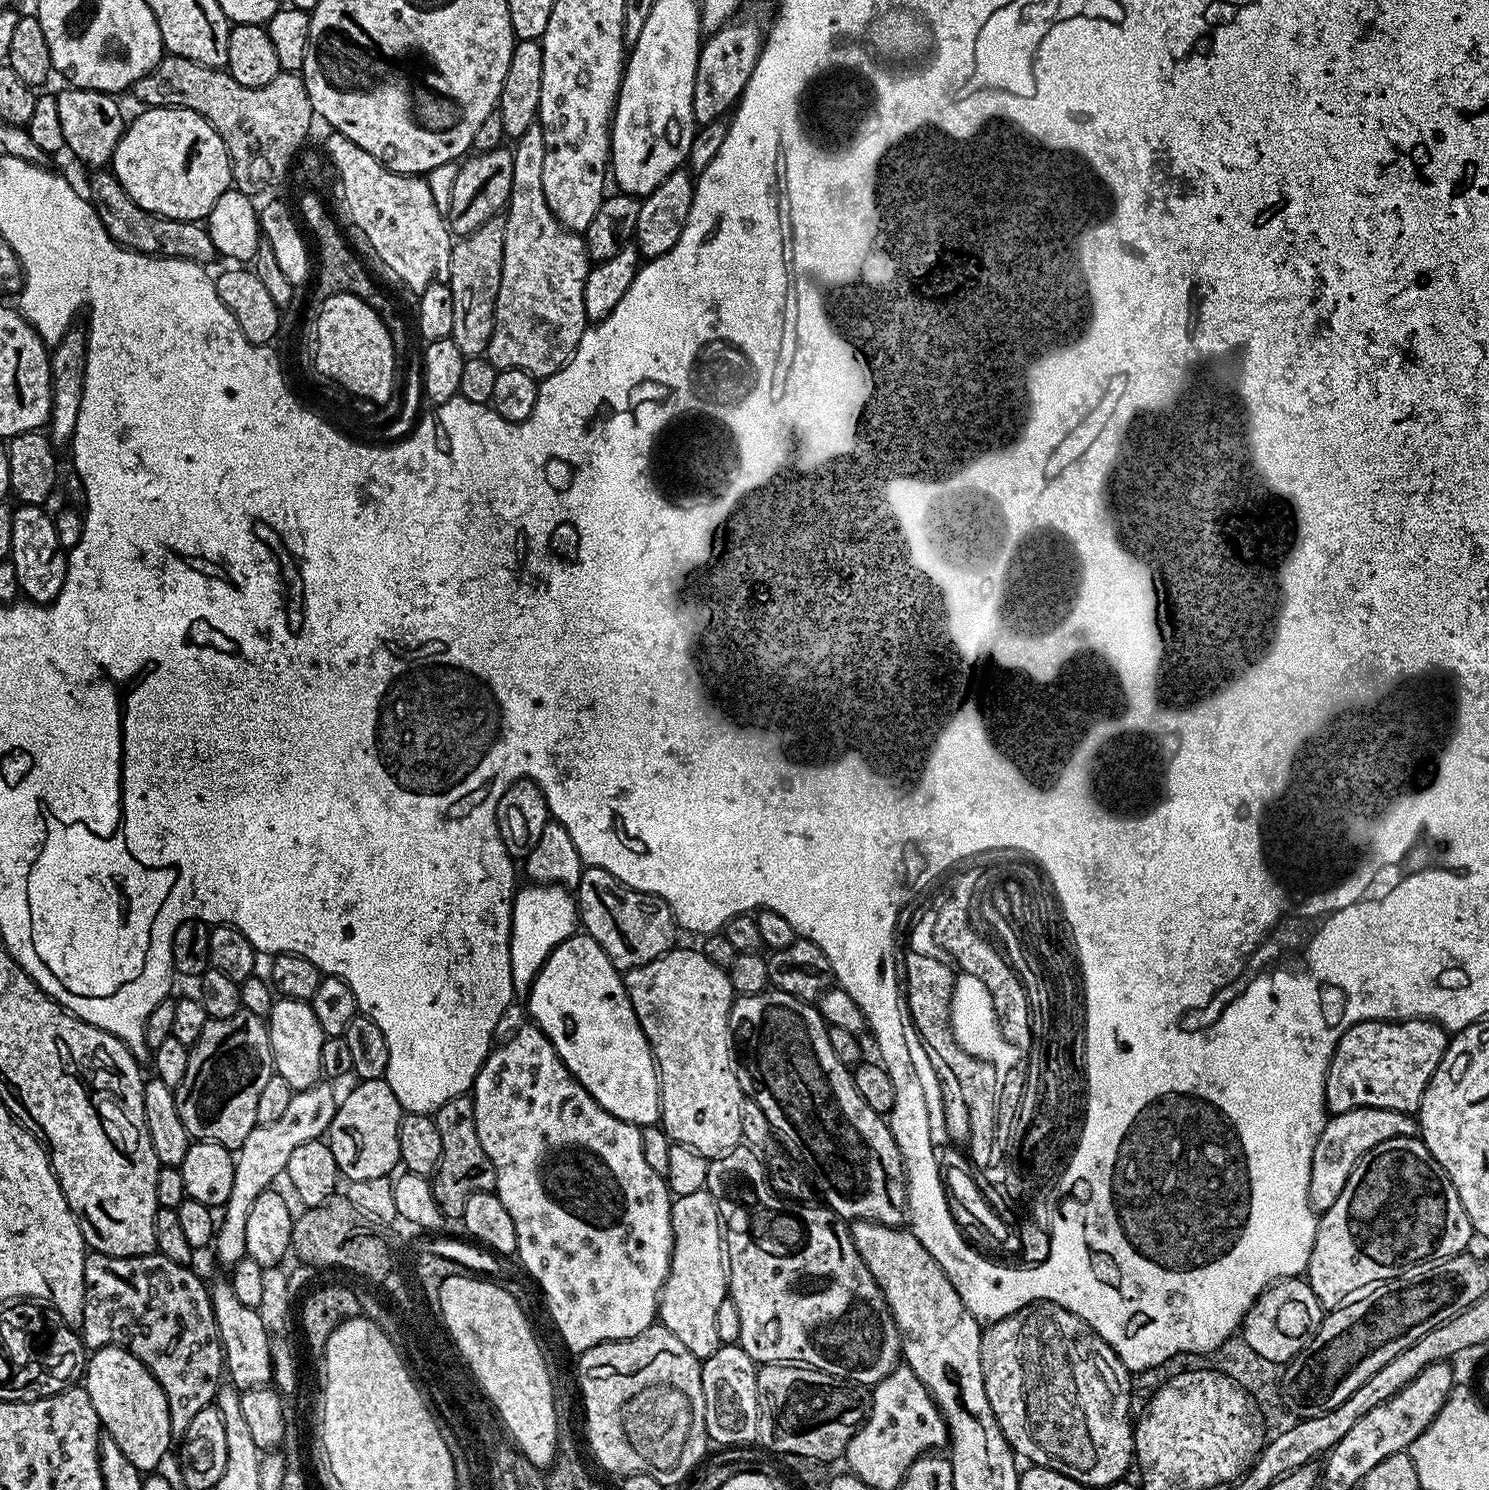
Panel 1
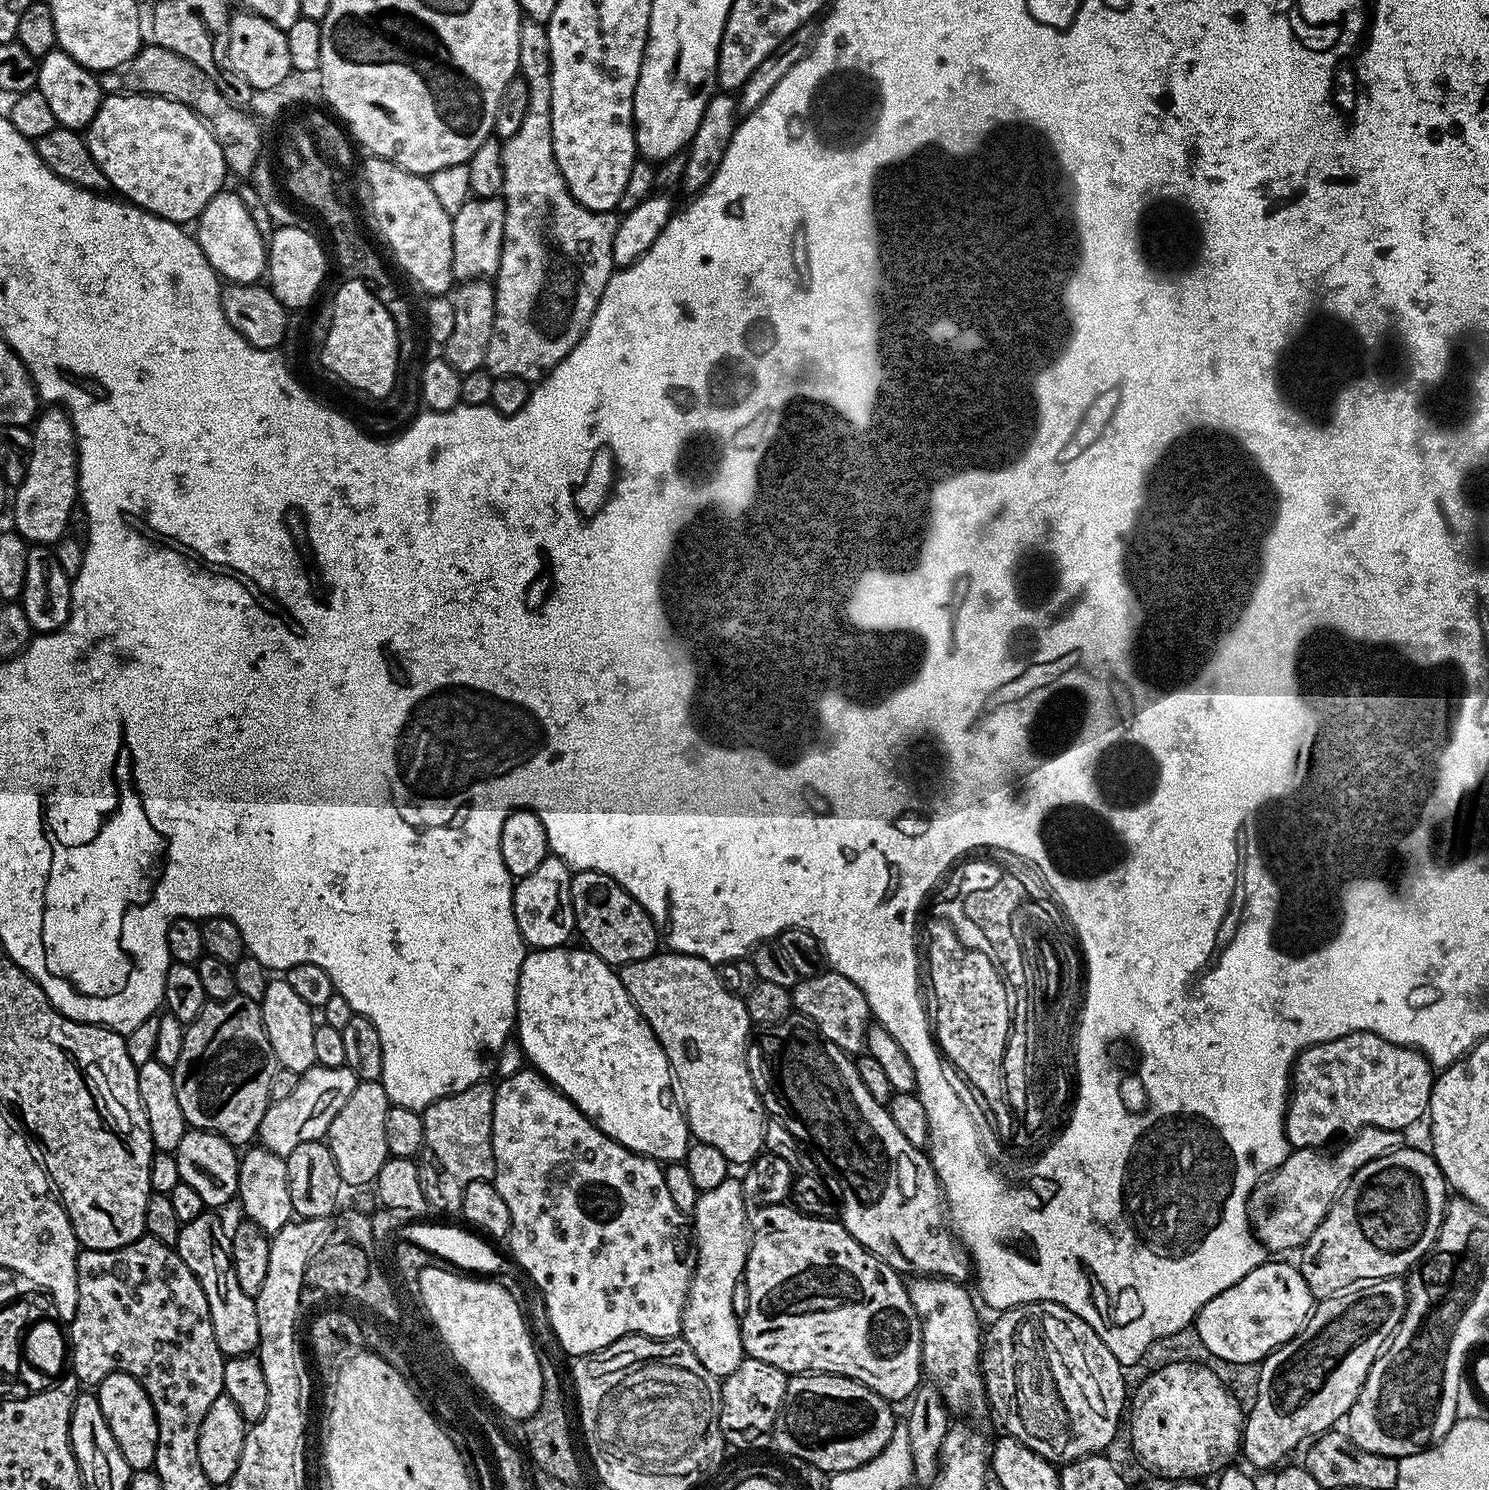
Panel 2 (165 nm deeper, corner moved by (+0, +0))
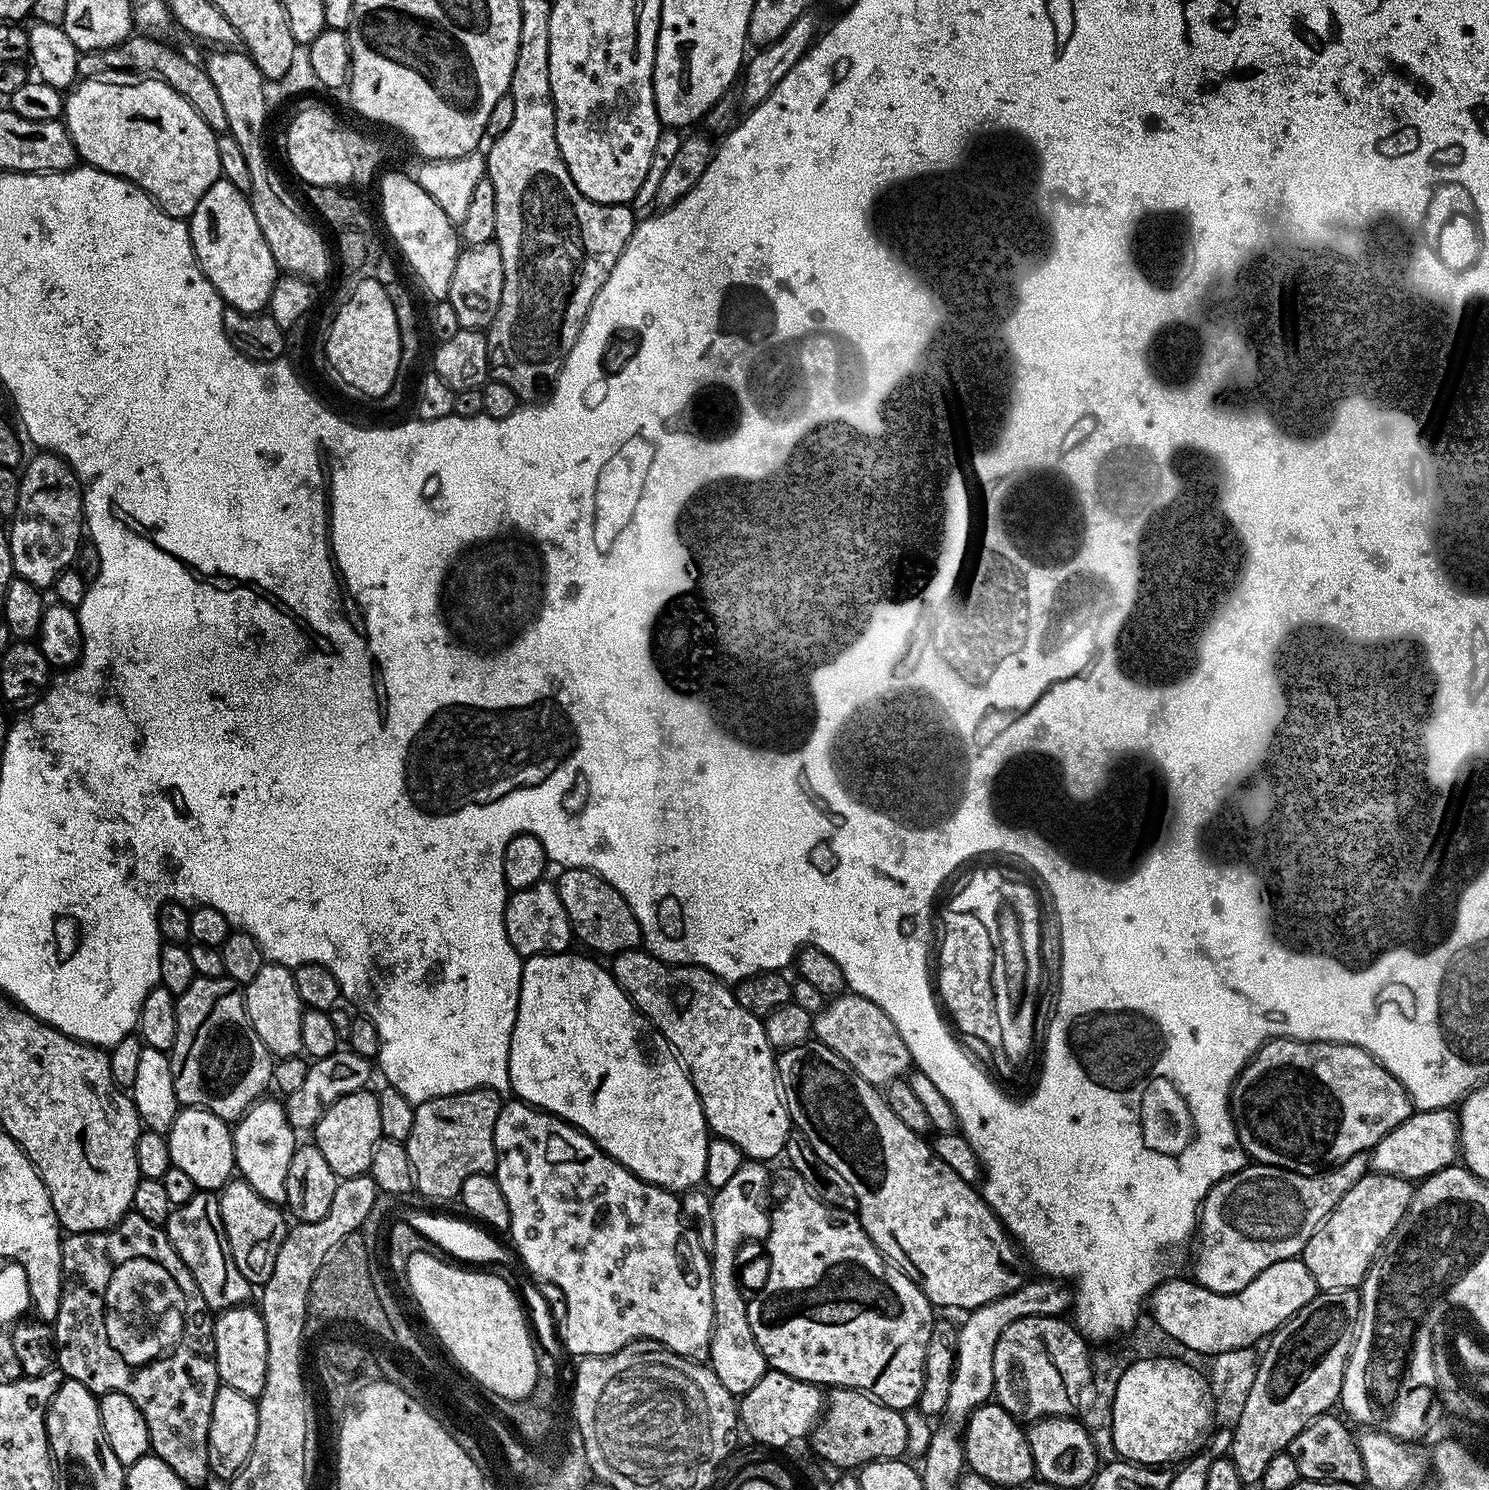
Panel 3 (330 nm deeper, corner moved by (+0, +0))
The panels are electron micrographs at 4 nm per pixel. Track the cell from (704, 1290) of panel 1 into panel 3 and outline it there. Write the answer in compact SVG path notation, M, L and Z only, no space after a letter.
M748 1160L726 1182L726 1186L715 1189L712 1196L712 1209L714 1210L714 1246L710 1250L710 1259L712 1261L712 1297L714 1298L714 1318L712 1319L712 1337L708 1347L707 1363L710 1365L712 1372L718 1374L718 1382L726 1386L733 1396L739 1398L745 1392L762 1378L764 1372L769 1371L770 1365L758 1342L754 1338L754 1330L750 1330L750 1318L748 1317L749 1297L744 1296L740 1289L740 1280L736 1277L738 1265L738 1250L749 1242L764 1242L768 1239L768 1221L770 1219L770 1203L768 1204L768 1168L767 1163L758 1160Z

